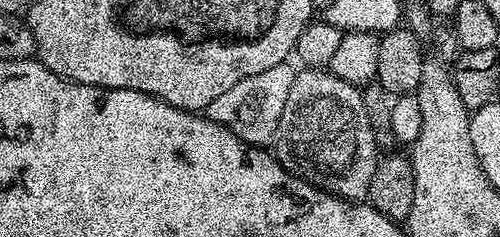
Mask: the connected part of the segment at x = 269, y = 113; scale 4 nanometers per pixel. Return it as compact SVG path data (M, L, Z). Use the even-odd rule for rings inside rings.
M284 62L277 66L269 66L269 70L261 70L261 74L249 74L237 82L237 86L225 90L218 98L213 98L205 110L207 119L233 130L237 138L246 144L267 146L274 141L277 126L281 122L281 110L285 110L285 102L289 98L289 90L293 90L296 69Z

